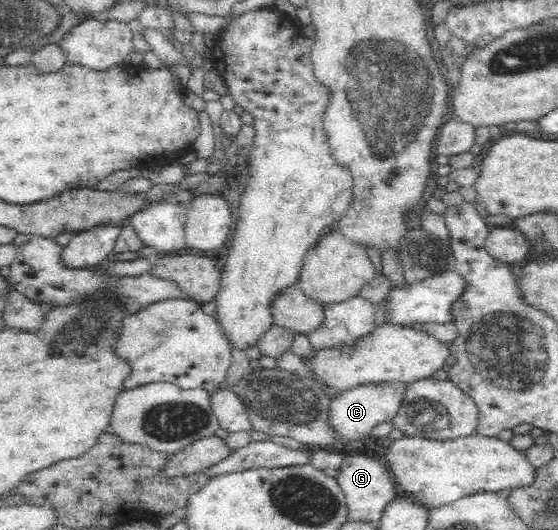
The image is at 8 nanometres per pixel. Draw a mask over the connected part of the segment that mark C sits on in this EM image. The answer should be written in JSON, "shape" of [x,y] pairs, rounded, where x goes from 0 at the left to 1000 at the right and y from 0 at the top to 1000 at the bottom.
{"shape":[[[686,719],[686,723],[651,723],[622,734],[602,753],[595,755],[591,791],[595,806],[604,808],[616,823],[613,836],[654,828],[663,821],[665,809],[686,796],[701,796],[704,783],[722,766],[735,730],[731,719]]]}

